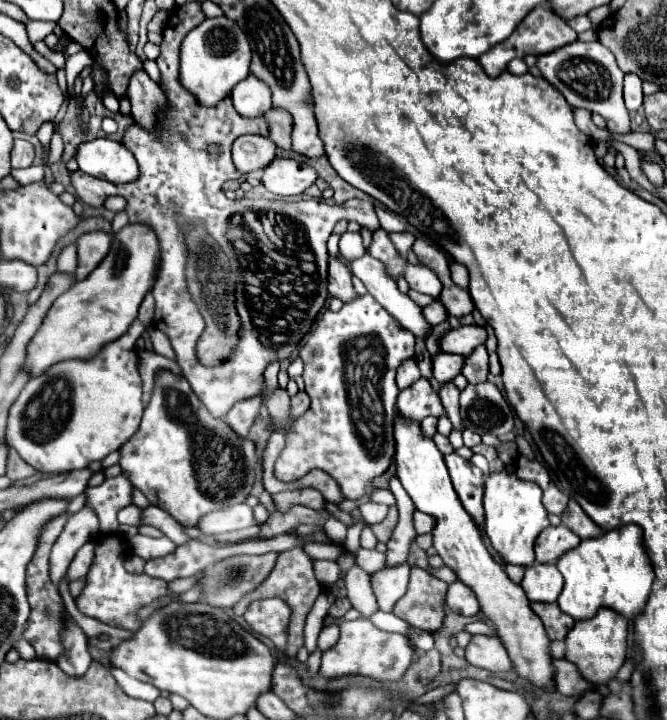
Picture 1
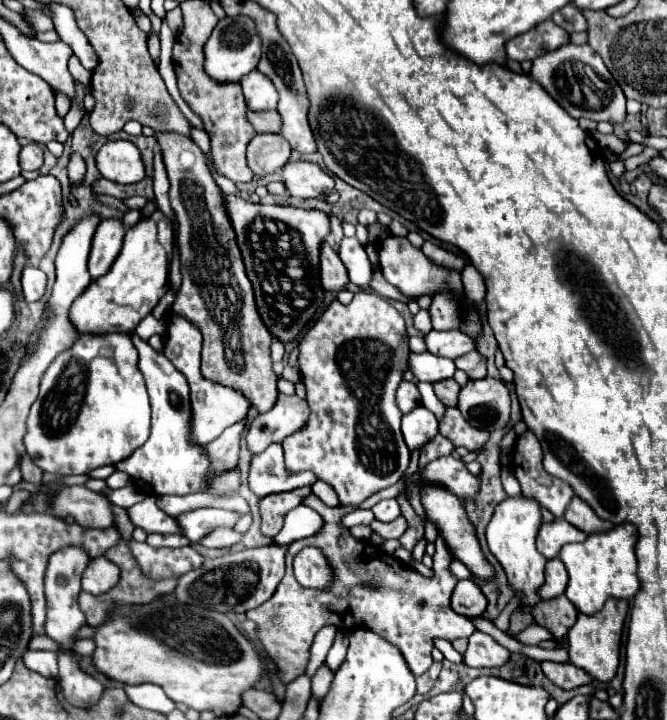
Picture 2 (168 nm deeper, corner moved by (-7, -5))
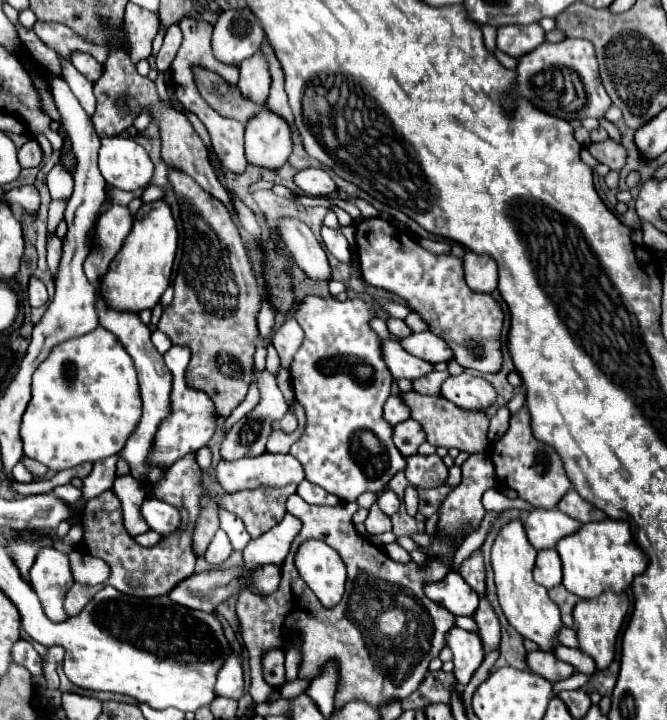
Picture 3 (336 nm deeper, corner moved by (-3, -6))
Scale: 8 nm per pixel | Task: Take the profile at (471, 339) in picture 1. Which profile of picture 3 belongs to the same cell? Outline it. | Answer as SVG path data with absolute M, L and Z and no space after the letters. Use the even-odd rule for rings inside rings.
M429 330L419 332L419 334L409 334L407 338L399 340L399 344L409 354L413 354L413 356L417 356L421 360L427 360L431 364L447 362L447 360L453 358L453 352L449 350L449 346L445 346L445 342L441 338L437 338Z

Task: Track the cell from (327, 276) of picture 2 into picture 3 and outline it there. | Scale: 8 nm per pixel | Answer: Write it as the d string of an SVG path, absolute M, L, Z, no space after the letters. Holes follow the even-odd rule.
M279 218L275 224L279 238L285 248L293 254L295 264L313 280L329 280L331 268L327 254L319 240L313 236L311 228L297 218Z

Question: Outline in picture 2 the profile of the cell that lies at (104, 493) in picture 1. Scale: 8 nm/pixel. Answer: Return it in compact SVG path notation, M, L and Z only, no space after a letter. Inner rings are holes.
M65 487L53 501L51 513L57 517L73 515L79 525L109 529L115 527L113 503L103 493L95 493L87 487Z

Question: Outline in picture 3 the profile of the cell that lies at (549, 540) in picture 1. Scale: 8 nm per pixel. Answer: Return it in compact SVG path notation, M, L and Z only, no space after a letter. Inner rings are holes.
M533 508L523 518L523 526L527 532L529 542L537 548L555 548L559 538L565 538L567 534L573 534L581 528L581 522L563 514L559 508Z

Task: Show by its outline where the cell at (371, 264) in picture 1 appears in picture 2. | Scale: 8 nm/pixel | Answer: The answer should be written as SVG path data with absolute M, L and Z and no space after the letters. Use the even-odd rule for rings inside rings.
M345 237L341 241L341 249L339 249L339 257L345 263L347 271L349 271L349 279L355 285L361 287L369 287L371 277L373 277L373 267L364 246L359 242L357 237Z

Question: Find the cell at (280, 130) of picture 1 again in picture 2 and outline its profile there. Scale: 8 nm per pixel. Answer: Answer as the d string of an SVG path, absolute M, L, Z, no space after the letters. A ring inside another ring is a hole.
M249 111L247 117L257 133L281 133L281 115L277 111L265 111L265 113Z

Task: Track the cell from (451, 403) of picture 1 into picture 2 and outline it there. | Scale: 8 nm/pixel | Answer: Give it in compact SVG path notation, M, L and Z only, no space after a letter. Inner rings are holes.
M445 379L445 381L439 381L439 383L433 383L433 389L435 389L437 399L445 407L457 407L457 395L459 395L461 387L457 385L455 379Z

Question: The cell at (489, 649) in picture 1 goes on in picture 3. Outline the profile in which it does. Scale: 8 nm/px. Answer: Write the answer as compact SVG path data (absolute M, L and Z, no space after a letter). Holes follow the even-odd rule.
M451 628L447 634L447 648L451 648L453 652L453 664L455 664L453 674L457 682L465 686L485 658L485 654L481 652L481 640L477 638L475 632Z

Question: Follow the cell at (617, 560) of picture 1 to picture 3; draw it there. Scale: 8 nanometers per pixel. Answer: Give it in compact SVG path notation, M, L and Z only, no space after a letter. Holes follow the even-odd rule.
M611 518L583 524L581 530L557 542L557 552L563 560L563 586L585 600L597 598L605 590L613 590L617 594L623 592L649 564L649 558L633 542L629 522Z

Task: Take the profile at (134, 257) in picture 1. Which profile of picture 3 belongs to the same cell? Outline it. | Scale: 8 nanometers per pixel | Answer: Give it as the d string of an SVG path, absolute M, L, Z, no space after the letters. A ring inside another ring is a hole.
M155 200L143 204L135 214L135 224L125 238L121 250L111 260L107 274L101 280L101 296L115 310L135 310L153 308L171 282L171 268L177 252L177 224L171 208L165 200Z

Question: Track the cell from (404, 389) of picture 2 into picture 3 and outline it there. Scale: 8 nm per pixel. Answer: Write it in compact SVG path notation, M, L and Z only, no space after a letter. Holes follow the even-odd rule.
M391 396L391 398L385 402L383 416L387 418L387 422L389 422L391 426L397 426L399 422L403 422L403 420L409 418L409 410L405 410L405 406L401 406L401 400L399 400L397 396Z

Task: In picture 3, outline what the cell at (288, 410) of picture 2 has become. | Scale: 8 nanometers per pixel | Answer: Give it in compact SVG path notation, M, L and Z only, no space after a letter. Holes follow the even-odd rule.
M261 370L255 374L257 376L257 384L259 384L259 392L261 392L261 400L259 404L249 412L245 414L225 436L223 444L221 444L221 458L223 460L239 460L239 458L245 458L245 456L261 456L265 452L265 442L271 434L271 422L281 418L287 410L287 404L285 404L285 398L281 394L281 390L277 388L275 384L275 378L269 370Z

